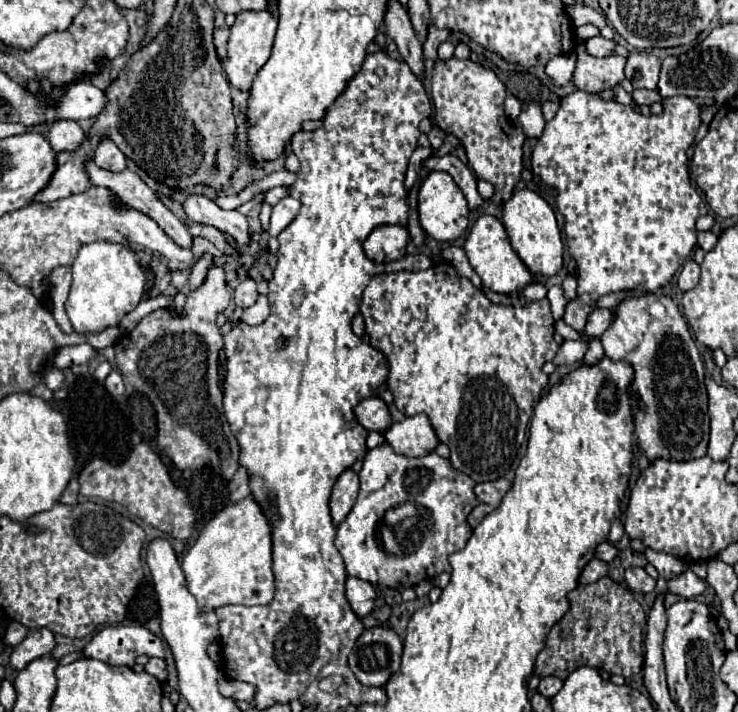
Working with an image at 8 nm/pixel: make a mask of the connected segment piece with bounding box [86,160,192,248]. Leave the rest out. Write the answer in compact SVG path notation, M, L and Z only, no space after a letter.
M94 160L86 164L86 172L90 174L90 180L94 186L104 186L114 190L118 198L126 204L132 206L146 216L150 216L178 246L190 248L192 246L192 236L184 228L184 224L156 198L156 194L140 180L138 174L124 170L124 172L108 172L108 170L98 170Z

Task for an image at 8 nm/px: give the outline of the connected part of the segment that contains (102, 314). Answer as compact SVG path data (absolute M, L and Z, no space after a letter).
M96 240L84 244L72 264L72 288L66 300L66 314L74 332L100 332L108 326L118 326L120 320L140 304L144 292L146 274L138 254L126 244Z

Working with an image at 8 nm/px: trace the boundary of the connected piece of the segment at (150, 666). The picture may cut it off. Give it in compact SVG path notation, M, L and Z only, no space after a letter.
M150 658L144 668L146 668L148 674L152 674L154 678L158 678L160 682L166 680L166 662L164 662L164 660L160 660L160 658Z

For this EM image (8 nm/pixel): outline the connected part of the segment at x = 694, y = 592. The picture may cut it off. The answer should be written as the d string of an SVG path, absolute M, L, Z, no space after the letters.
M686 572L686 574L670 580L668 588L672 594L684 596L684 598L694 598L706 590L706 582L702 578L698 578L694 572Z

